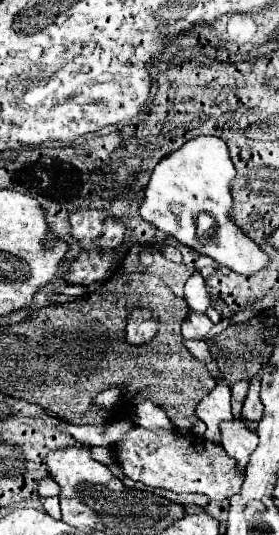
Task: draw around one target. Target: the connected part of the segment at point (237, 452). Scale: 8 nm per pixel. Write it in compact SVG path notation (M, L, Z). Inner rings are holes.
M241 418L221 422L219 428L221 428L221 446L227 450L231 458L239 462L239 468L245 468L249 454L257 448L257 434Z

